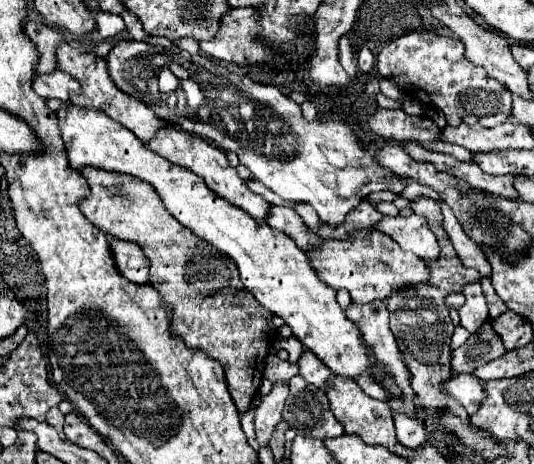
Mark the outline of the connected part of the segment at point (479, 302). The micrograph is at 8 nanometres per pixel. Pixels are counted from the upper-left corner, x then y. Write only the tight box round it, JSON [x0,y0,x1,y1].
[458,283,488,333]

